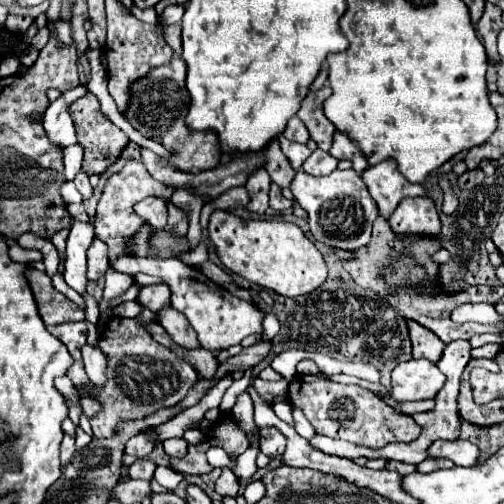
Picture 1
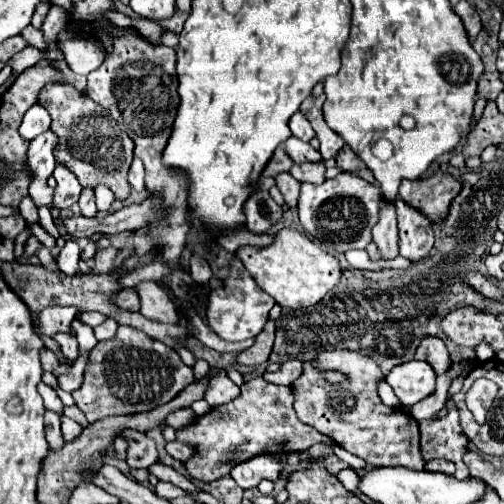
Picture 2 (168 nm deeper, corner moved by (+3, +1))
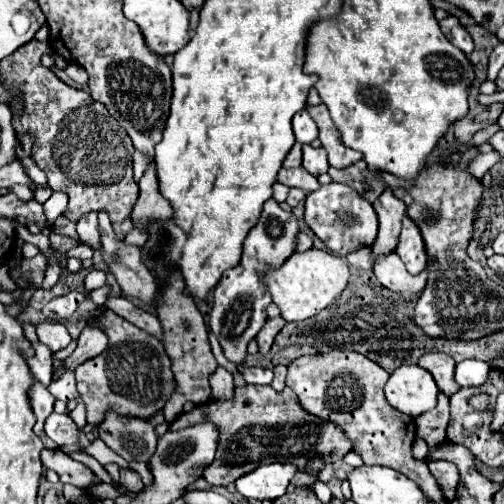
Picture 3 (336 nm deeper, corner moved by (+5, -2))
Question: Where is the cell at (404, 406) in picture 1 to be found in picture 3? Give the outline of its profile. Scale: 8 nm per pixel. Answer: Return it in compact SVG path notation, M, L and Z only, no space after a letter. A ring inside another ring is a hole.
M463 360L455 368L455 382L459 386L479 386L487 380L489 364L483 360Z

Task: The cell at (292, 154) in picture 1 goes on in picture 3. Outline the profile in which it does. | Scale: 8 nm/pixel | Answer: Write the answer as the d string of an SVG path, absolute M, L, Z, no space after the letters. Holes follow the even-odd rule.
M303 144L303 168L313 176L325 174L329 170L327 152L323 148L313 148L309 144Z

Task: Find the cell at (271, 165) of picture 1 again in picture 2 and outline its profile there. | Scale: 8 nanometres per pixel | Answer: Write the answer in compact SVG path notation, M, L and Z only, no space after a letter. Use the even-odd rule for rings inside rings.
M281 173L281 175L277 175L275 181L277 181L279 191L281 191L283 197L285 197L285 203L287 203L291 209L297 207L297 199L299 199L299 187L301 187L301 183L295 181L289 173Z

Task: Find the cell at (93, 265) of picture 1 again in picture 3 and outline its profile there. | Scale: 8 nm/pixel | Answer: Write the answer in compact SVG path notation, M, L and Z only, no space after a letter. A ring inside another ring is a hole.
M81 244L67 252L67 257L77 258L79 260L91 259L93 257L93 249L85 244Z

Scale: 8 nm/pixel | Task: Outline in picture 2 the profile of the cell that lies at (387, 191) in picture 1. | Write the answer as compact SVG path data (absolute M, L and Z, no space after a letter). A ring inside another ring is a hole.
M383 201L381 207L381 219L373 229L373 241L385 261L395 259L399 255L399 237L397 237L397 215L395 215L395 205Z

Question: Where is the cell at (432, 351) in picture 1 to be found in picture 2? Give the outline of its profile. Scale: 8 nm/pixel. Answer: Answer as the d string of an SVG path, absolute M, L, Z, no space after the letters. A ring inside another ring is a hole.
M425 337L425 339L421 341L421 345L419 345L415 357L427 361L437 375L445 373L445 371L451 367L449 351L447 351L445 343L443 343L441 339L437 339L437 337Z

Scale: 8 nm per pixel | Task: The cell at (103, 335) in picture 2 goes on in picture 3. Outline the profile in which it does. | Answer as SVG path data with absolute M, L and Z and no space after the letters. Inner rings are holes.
M87 324L85 330L79 336L75 352L65 360L63 368L57 370L53 378L57 378L65 368L77 368L85 360L89 360L93 356L99 356L105 348L107 348L107 336L105 336L105 332L101 332L101 326L99 324Z

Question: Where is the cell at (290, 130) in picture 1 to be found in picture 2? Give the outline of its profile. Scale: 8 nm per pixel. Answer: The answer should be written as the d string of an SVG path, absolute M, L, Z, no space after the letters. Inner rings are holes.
M297 111L297 113L291 117L289 127L291 127L291 133L293 133L297 139L301 139L301 141L311 141L311 139L315 137L313 127L309 125L307 117L305 117L301 111Z

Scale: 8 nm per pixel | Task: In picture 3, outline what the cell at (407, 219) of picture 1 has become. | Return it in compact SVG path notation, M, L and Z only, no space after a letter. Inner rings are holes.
M403 218L397 254L411 274L419 274L425 268L425 262L427 262L425 242L421 240L421 232L419 232L417 224L413 224L413 220L409 220L409 218Z

